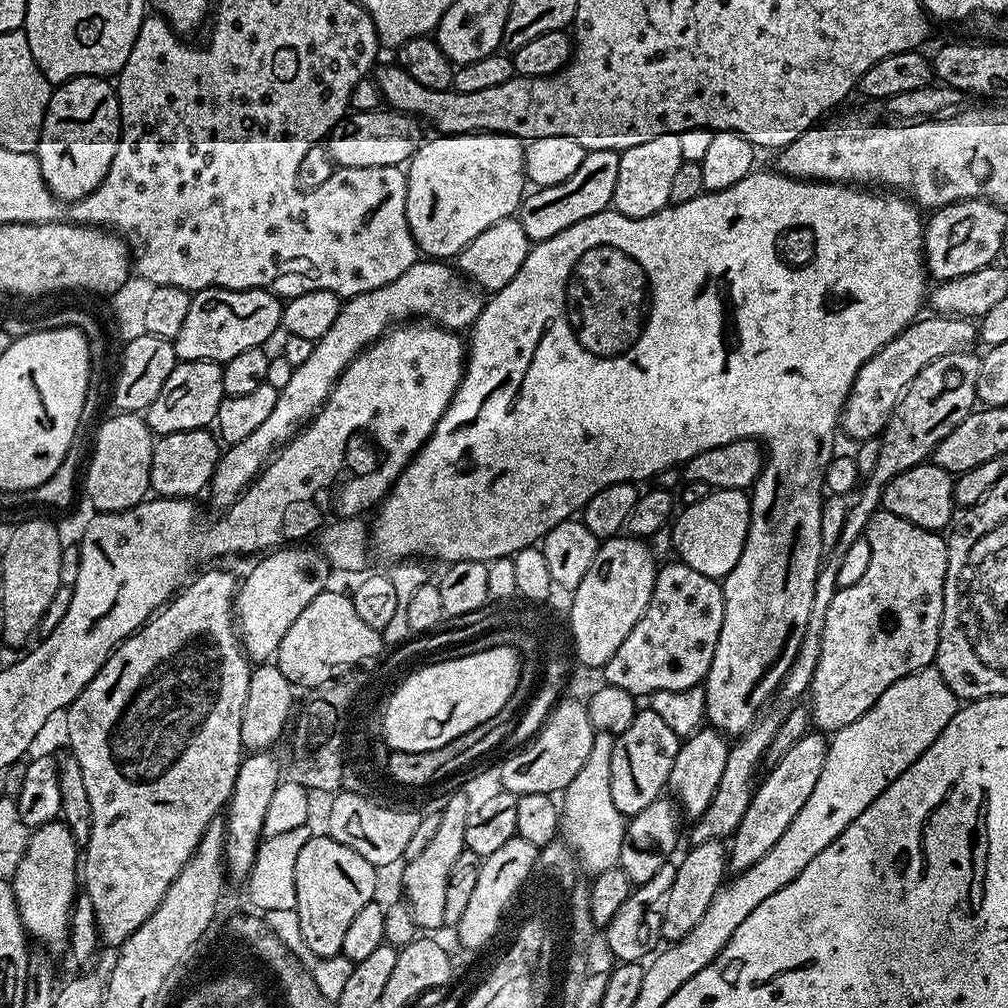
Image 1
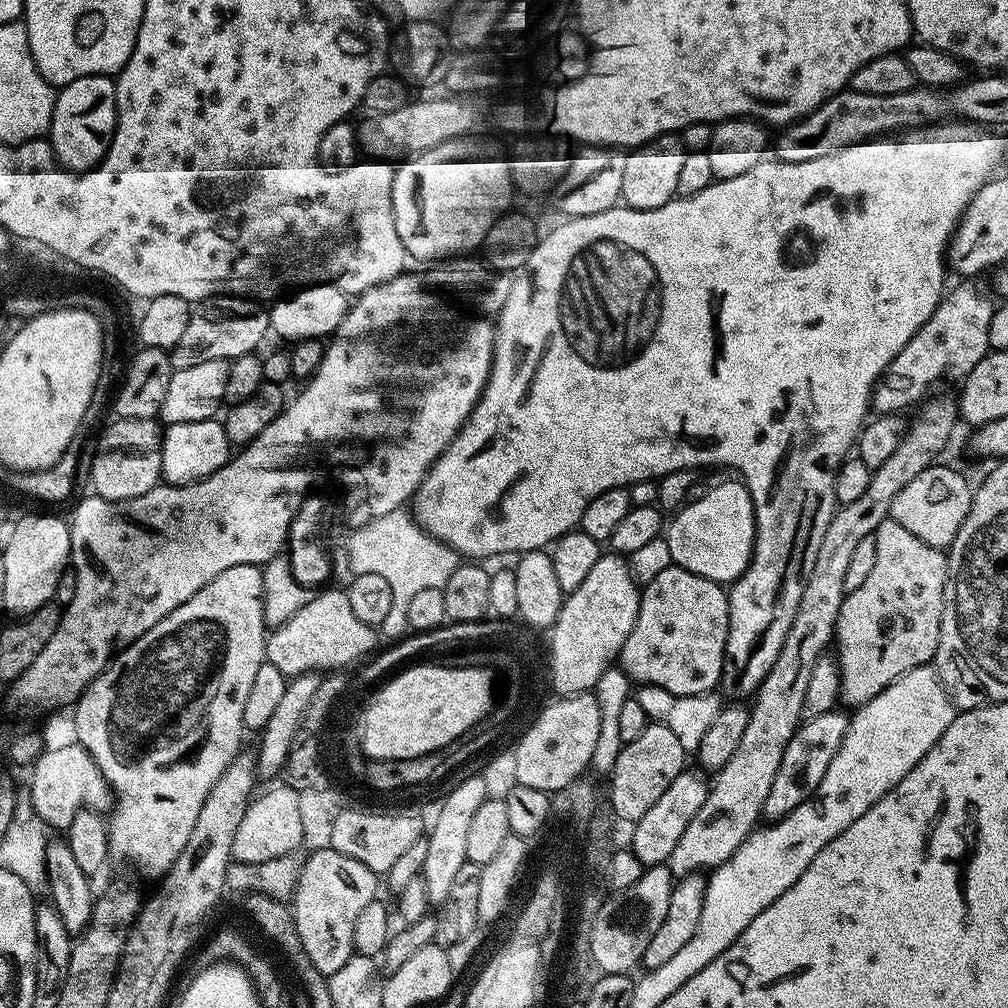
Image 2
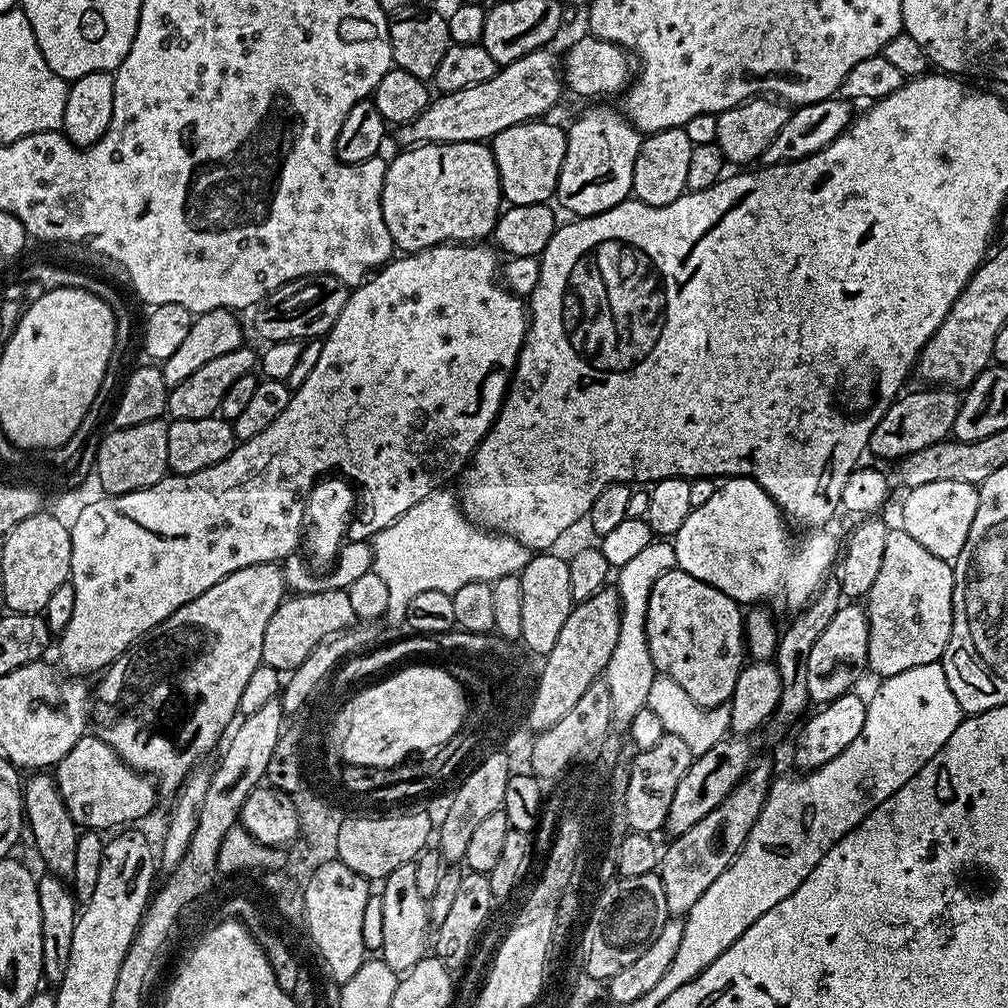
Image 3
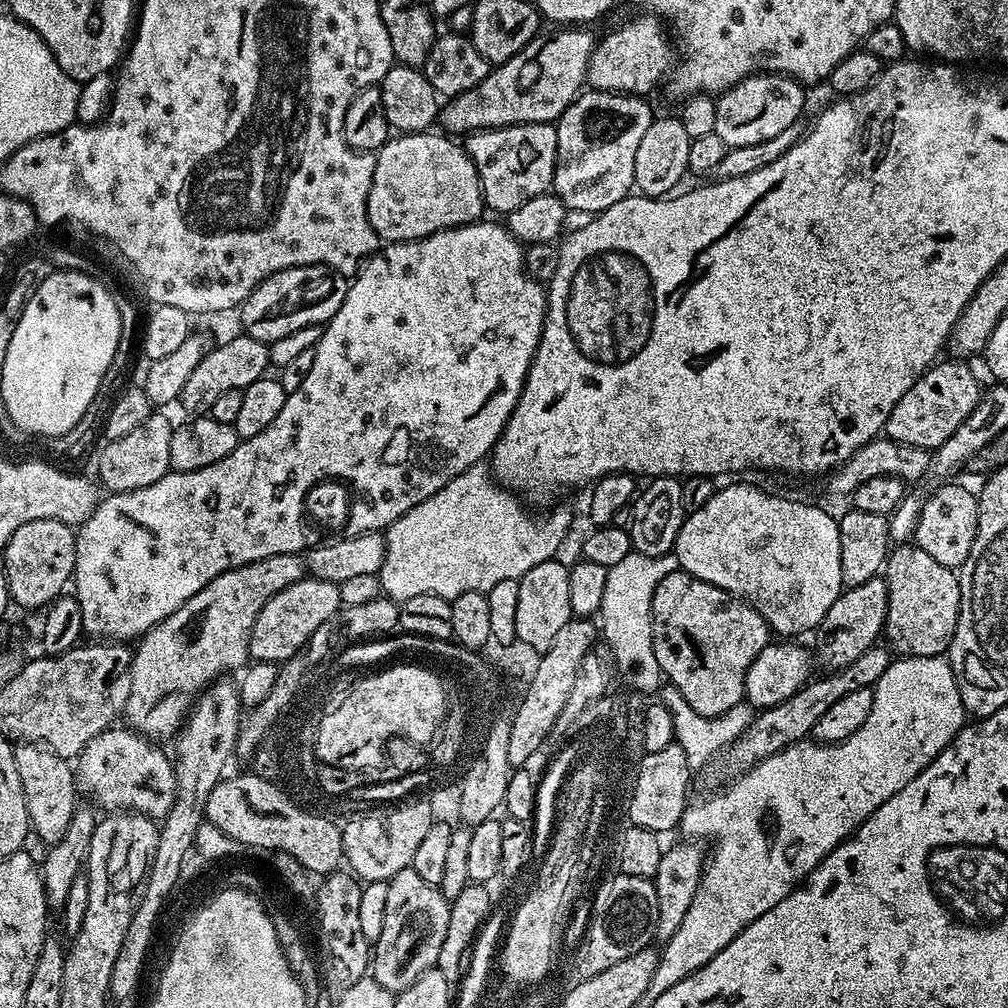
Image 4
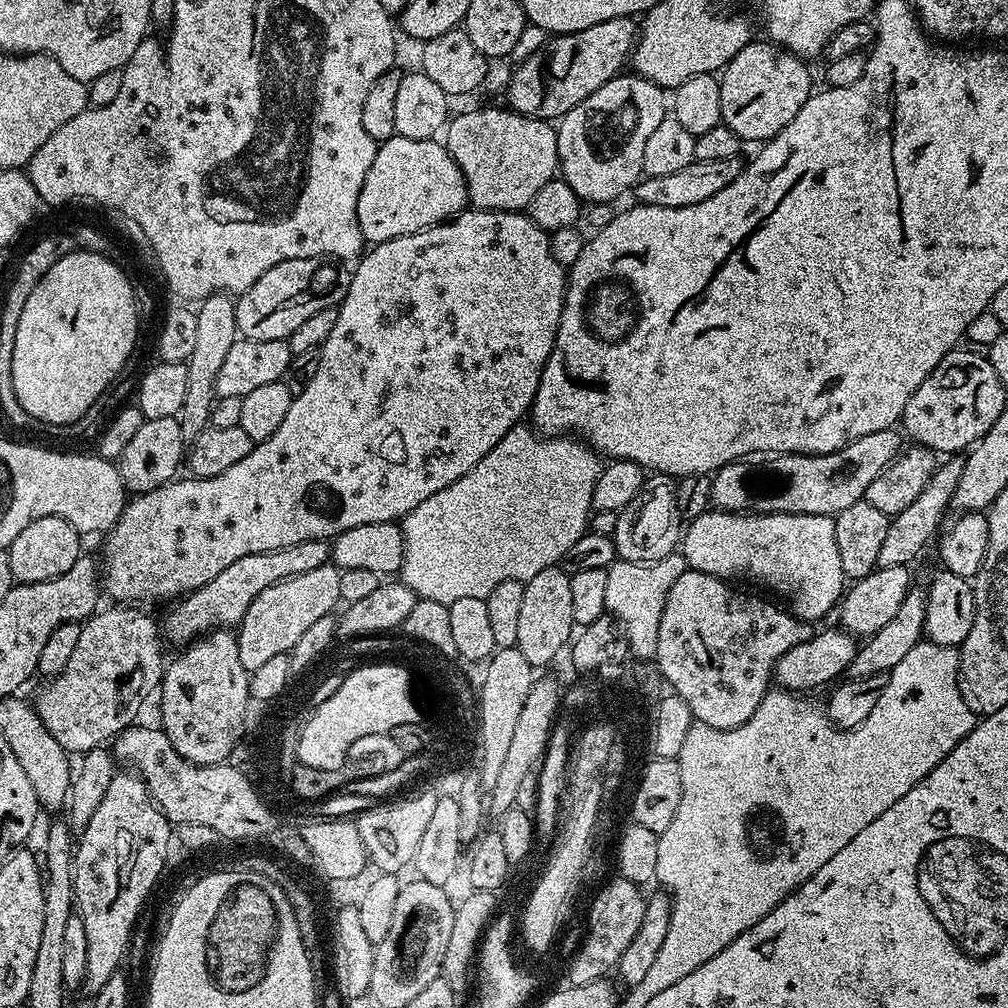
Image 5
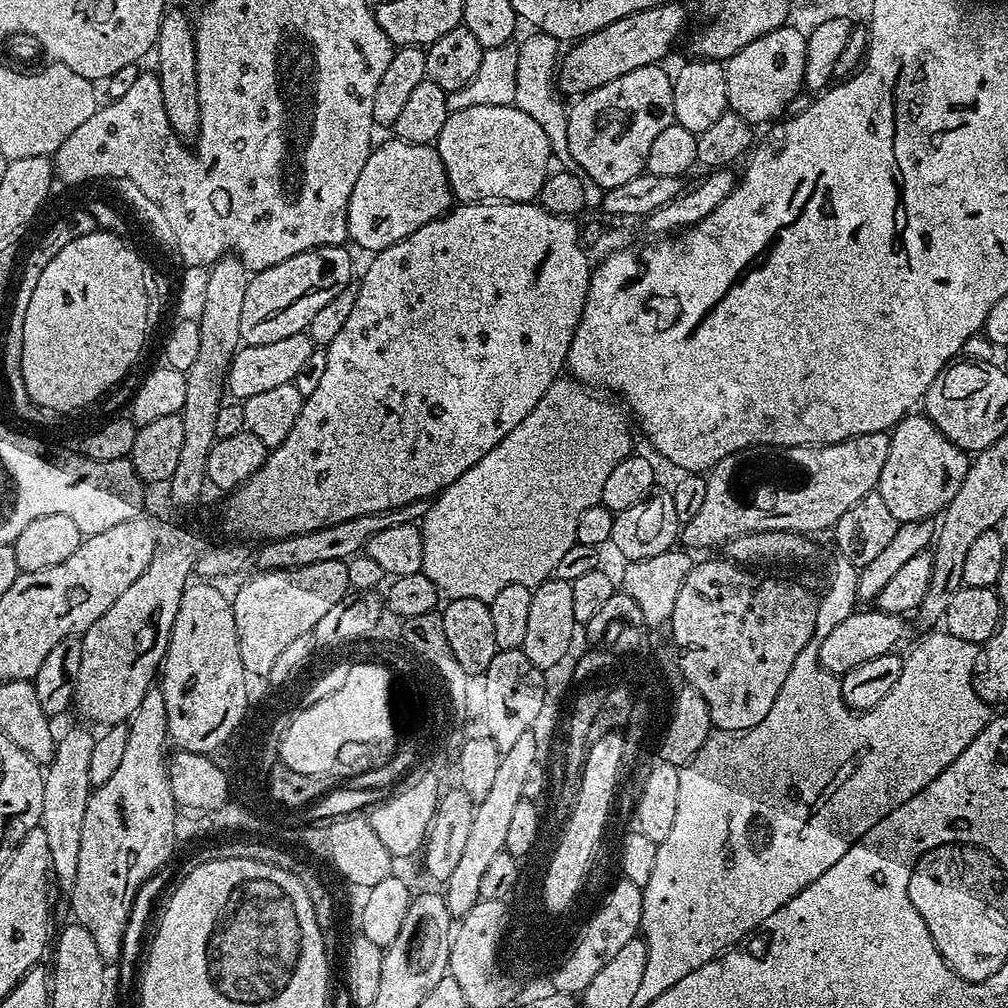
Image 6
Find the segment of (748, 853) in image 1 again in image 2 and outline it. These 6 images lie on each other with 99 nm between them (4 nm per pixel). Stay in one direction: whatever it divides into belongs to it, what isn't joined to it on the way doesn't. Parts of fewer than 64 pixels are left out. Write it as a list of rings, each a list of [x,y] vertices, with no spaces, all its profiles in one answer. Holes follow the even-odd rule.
[[[833,710],[826,714],[818,714],[818,718],[804,720],[786,746],[786,754],[782,754],[782,762],[778,766],[778,774],[774,774],[774,782],[770,785],[770,794],[766,794],[766,806],[763,819],[775,822],[790,814],[802,801],[814,795],[826,775],[826,769],[834,754],[838,754],[838,746],[842,746],[842,738],[846,738],[849,713]]]

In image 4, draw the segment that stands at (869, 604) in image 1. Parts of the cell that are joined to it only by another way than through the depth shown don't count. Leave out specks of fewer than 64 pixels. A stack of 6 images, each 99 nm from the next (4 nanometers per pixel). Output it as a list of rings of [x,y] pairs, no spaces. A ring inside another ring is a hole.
[[[912,542],[897,544],[889,551],[882,575],[888,584],[888,609],[883,630],[886,640],[888,636],[887,643],[901,657],[944,656],[952,645],[960,617],[959,575],[942,566],[942,562],[934,562],[926,550]]]

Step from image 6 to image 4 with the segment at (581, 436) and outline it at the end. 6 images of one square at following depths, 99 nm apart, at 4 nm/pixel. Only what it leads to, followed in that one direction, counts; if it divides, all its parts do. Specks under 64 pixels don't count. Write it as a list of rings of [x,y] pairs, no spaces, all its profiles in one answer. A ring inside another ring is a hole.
[[[481,462],[470,466],[458,478],[454,478],[438,494],[426,498],[414,506],[402,518],[388,525],[384,541],[386,558],[379,570],[383,595],[403,602],[417,594],[438,594],[452,601],[463,592],[487,593],[498,582],[519,580],[538,562],[555,557],[564,540],[564,516],[552,512],[545,520],[539,520],[527,512],[525,501],[517,493],[507,489],[492,475],[489,465]]]

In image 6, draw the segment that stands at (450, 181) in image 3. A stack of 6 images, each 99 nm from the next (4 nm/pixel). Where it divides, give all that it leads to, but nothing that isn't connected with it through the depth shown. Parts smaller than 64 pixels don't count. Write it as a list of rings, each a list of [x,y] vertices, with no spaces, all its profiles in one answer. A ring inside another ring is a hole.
[[[391,139],[373,147],[362,174],[358,174],[358,182],[354,182],[354,194],[350,194],[348,240],[365,248],[368,254],[404,240],[414,230],[444,215],[454,204],[452,187],[435,147]]]

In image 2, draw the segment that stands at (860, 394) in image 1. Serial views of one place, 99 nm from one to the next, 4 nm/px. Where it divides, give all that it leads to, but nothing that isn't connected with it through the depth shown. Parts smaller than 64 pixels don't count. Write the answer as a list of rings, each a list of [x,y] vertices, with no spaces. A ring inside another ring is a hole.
[[[960,282],[951,292],[952,289],[941,299],[922,330],[918,330],[902,350],[898,350],[894,362],[890,362],[878,383],[872,387],[870,408],[873,413],[891,416],[903,413],[903,408],[911,404],[919,405],[929,395],[928,387],[938,383],[947,372],[957,372],[957,377],[966,377],[988,355],[994,303],[986,293],[980,292],[976,282]]]

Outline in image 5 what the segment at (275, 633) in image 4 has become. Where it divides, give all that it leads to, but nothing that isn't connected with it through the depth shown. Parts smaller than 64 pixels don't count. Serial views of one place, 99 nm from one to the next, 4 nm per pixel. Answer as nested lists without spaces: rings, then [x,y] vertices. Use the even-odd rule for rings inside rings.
[[[329,562],[314,570],[306,570],[306,574],[286,578],[262,590],[262,594],[258,594],[254,602],[250,602],[250,610],[246,610],[235,633],[238,659],[249,674],[258,670],[258,666],[262,666],[269,658],[283,652],[289,653],[298,638],[302,637],[318,618],[333,615],[332,607],[341,603],[340,574],[341,569]]]

